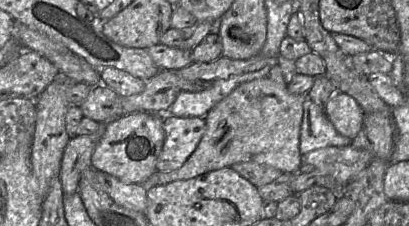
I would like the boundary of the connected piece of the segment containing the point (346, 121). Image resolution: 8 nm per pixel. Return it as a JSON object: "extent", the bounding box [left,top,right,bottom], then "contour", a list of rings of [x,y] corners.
{"extent":[324,90,365,140],"contour":[[[337,90],[324,106],[324,110],[341,135],[352,140],[362,129],[365,113],[351,96]]]}

